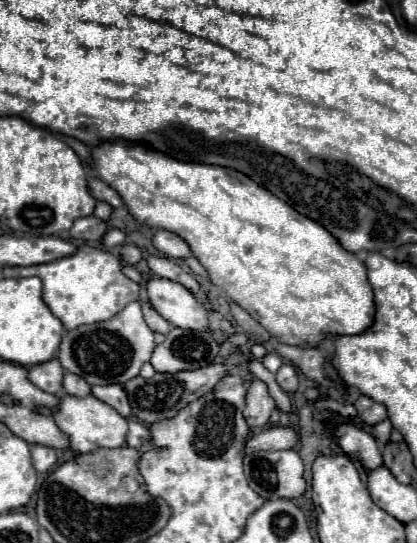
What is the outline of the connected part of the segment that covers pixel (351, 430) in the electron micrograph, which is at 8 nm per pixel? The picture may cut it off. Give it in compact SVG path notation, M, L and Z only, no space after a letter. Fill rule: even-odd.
M342 424L340 434L342 434L340 436L340 448L348 456L358 458L364 464L364 468L374 470L374 468L380 468L384 464L382 452L380 452L372 434L364 432L364 430L358 430L350 424Z

